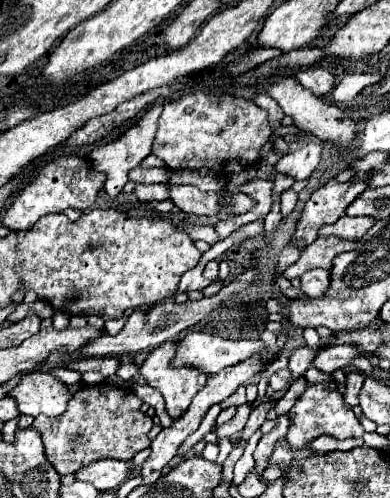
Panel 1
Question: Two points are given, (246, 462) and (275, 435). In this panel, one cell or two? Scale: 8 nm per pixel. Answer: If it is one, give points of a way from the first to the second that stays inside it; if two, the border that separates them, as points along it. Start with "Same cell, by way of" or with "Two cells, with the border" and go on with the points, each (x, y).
Two cells, with the border (255, 469), (254, 451), (256, 451), (256, 447), (258, 446), (258, 443), (260, 442), (260, 439), (263, 437), (263, 435)

